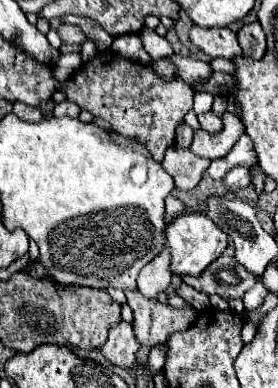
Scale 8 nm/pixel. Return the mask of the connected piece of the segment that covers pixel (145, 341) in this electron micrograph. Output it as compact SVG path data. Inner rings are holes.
M124 291L126 301L134 311L134 333L142 349L138 351L138 361L146 361L150 349L164 343L168 335L186 331L196 319L196 309L182 307L174 309L166 303L146 299L140 291Z

